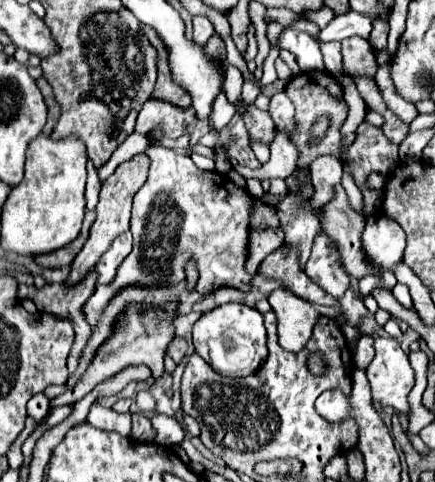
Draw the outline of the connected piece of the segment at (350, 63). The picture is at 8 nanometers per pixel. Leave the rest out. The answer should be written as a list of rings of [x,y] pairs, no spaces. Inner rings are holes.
[[[349,37],[343,41],[343,67],[347,75],[359,73],[373,77],[377,71],[375,53],[369,41],[359,37]]]

